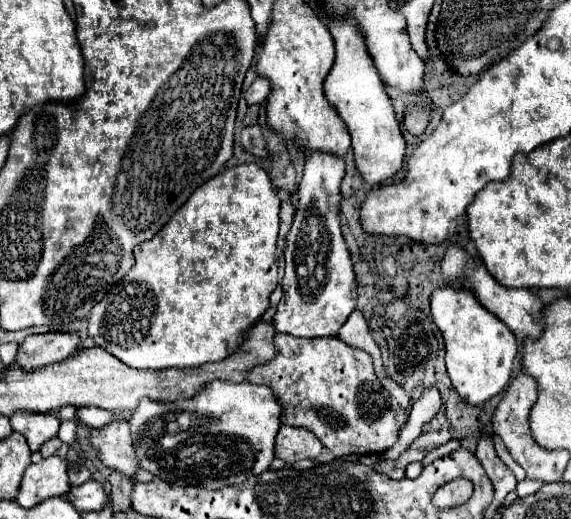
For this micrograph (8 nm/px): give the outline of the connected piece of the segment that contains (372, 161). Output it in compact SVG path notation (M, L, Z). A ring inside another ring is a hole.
M324 18L336 44L336 62L324 82L326 98L328 102L332 102L332 106L338 110L340 118L348 126L356 156L356 168L360 170L362 178L370 184L380 184L382 180L394 176L402 168L406 152L406 142L396 122L392 100L384 92L382 80L366 50L364 36L360 34L356 22L352 18Z

